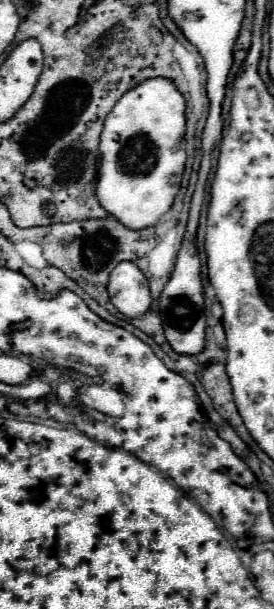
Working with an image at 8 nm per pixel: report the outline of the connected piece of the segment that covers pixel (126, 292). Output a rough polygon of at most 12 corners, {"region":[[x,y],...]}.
{"region":[[132,262],[110,272],[108,294],[128,318],[152,304],[148,280]]}

